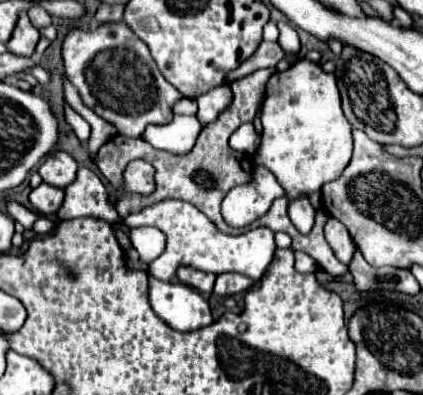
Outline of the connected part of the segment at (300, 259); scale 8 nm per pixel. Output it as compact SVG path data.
M296 251L294 257L296 257L296 269L298 269L300 273L314 273L314 271L316 271L316 263L314 263L314 259L308 257L306 253Z

